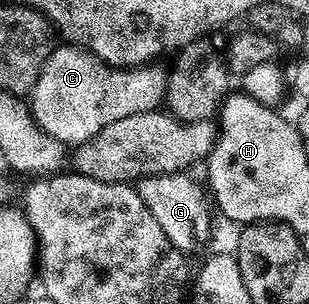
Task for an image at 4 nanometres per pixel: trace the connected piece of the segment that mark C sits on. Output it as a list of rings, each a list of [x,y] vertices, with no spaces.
[[[70,43],[56,44],[48,53],[37,75],[37,83],[29,94],[31,117],[37,123],[37,127],[41,127],[41,131],[45,131],[62,145],[83,145],[109,123],[117,123],[117,119],[125,119],[141,111],[158,109],[164,104],[169,73],[161,66],[162,64],[152,63],[141,65],[137,69],[119,69],[115,65],[106,65],[96,53],[90,53],[88,49],[80,49],[79,46]]]

